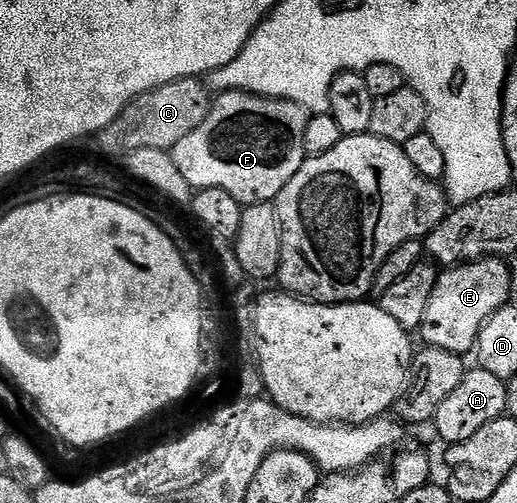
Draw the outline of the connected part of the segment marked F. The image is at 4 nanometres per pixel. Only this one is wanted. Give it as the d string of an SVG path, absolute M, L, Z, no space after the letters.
M227 90L213 99L204 124L188 132L188 136L184 136L184 140L174 146L174 163L176 168L180 168L180 176L188 180L191 191L220 188L244 208L261 202L273 203L288 180L292 180L292 176L296 176L296 172L300 172L300 168L306 163L308 155L304 148L304 128L308 128L308 111L295 102Z

